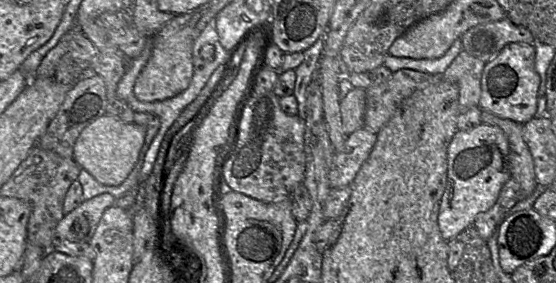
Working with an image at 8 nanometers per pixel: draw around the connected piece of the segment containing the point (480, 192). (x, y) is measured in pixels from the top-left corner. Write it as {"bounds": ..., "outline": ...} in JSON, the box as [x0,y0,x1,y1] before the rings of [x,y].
{"bounds":[438,123,511,241],"outline":[[[481,123],[468,131],[458,130],[447,151],[447,185],[438,213],[442,237],[450,241],[472,226],[480,213],[495,204],[502,186],[511,177],[509,143],[499,127]]]}

